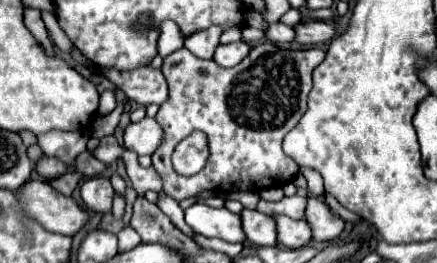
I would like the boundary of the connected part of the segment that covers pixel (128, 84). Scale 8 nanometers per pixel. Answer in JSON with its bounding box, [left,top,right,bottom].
[70,47,168,105]

